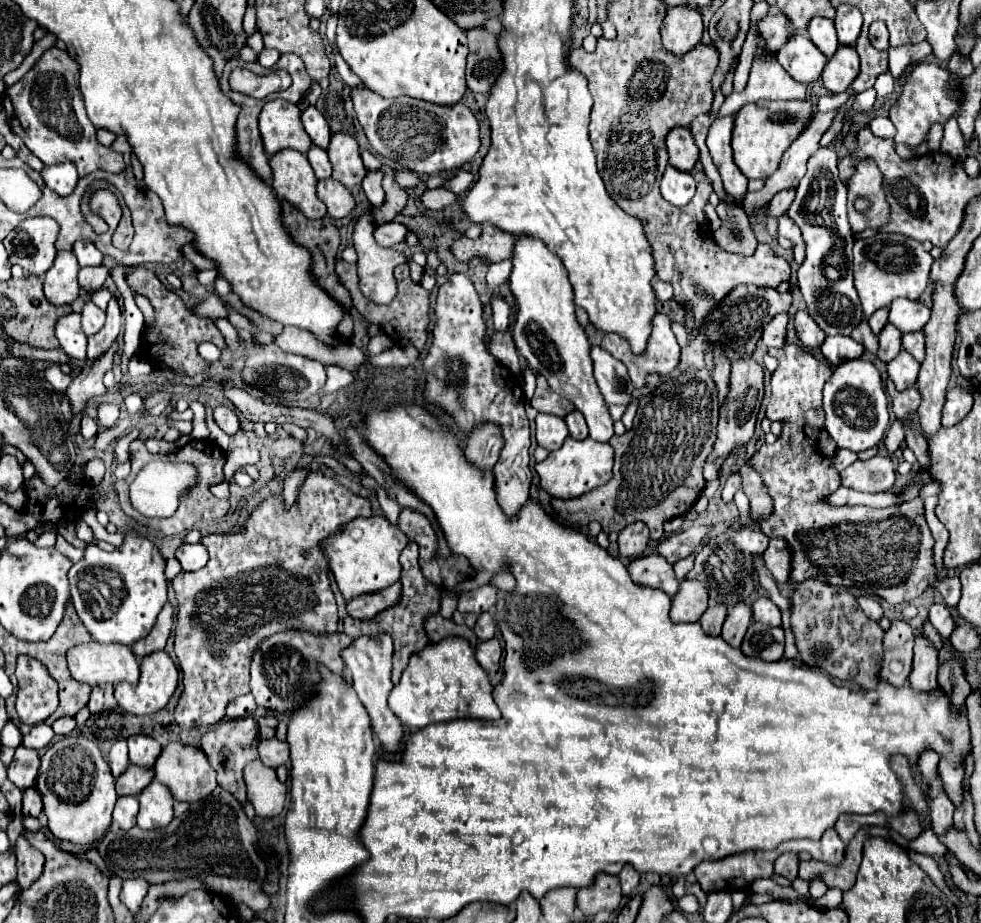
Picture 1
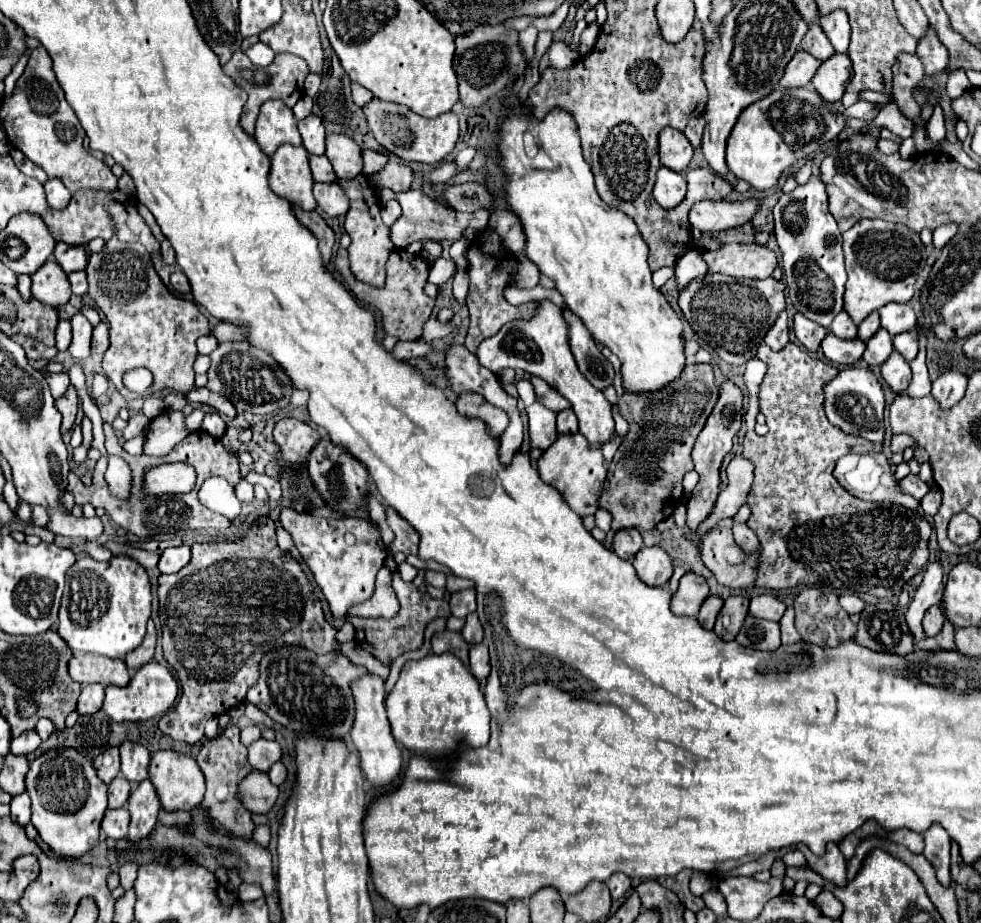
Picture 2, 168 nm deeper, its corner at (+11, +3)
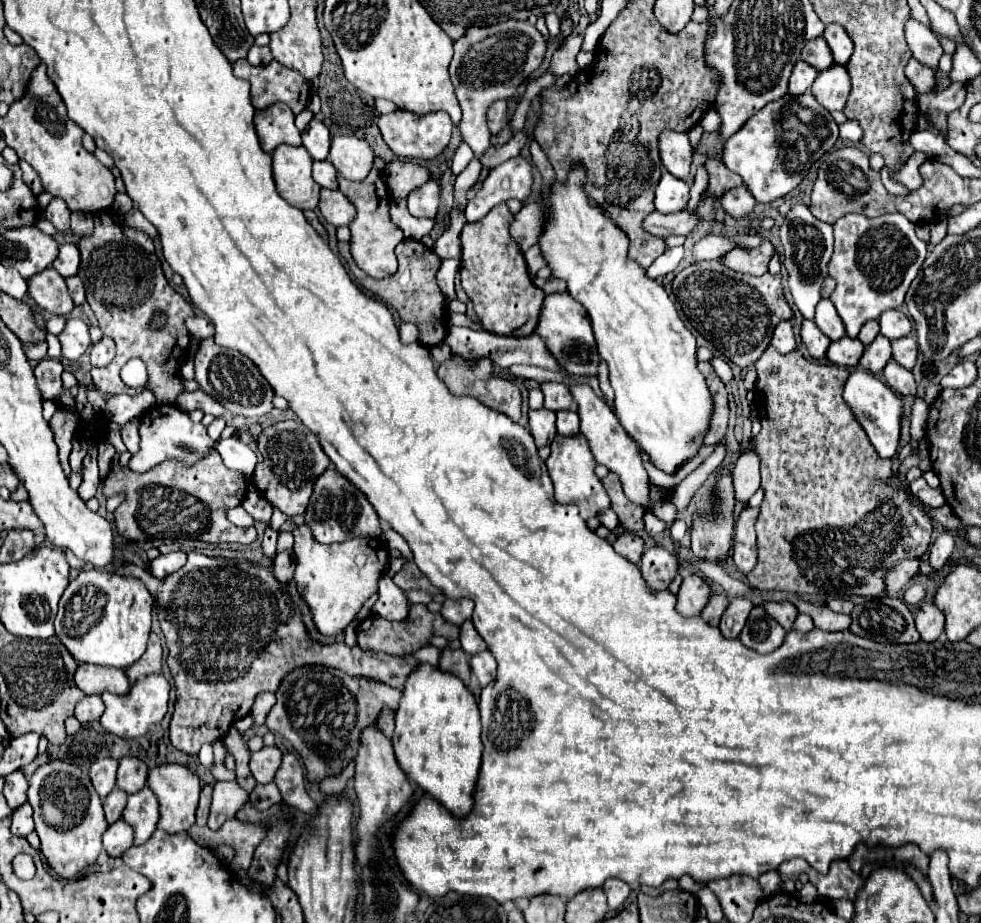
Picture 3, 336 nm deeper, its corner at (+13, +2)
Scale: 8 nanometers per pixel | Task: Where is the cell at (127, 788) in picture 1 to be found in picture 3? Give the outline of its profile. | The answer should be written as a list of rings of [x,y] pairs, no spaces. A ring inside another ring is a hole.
[[[114,788],[106,798],[104,798],[104,812],[106,812],[106,820],[108,824],[116,822],[118,818],[122,818],[122,810],[126,806],[126,798],[128,794],[120,788]]]

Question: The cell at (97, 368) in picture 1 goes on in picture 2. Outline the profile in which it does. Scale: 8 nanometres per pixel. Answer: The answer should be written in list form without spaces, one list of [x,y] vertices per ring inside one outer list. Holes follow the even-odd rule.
[[[70,387],[64,397],[60,397],[56,401],[56,407],[58,411],[62,413],[62,433],[68,433],[74,425],[74,419],[76,419],[76,411],[78,411],[78,393],[74,387]]]

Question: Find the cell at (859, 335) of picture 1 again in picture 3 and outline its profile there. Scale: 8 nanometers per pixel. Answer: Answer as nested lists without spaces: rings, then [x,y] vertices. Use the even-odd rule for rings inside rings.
[[[822,300],[818,302],[818,310],[816,310],[816,316],[814,316],[814,322],[818,328],[822,328],[822,332],[830,338],[830,340],[838,340],[842,336],[846,336],[846,330],[844,330],[844,324],[838,316],[838,312],[834,310],[834,304],[830,300]]]

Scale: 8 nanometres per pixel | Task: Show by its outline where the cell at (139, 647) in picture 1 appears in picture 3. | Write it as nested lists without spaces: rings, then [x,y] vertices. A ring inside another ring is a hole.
[[[150,632],[150,640],[148,640],[148,648],[142,654],[142,658],[138,662],[134,662],[132,666],[128,666],[124,672],[128,676],[128,680],[134,684],[136,680],[144,678],[146,674],[156,674],[162,668],[162,646],[160,646],[160,638]]]

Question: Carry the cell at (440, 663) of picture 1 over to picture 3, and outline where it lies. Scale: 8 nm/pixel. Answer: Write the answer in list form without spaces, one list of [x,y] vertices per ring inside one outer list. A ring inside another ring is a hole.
[[[420,664],[406,678],[400,706],[396,710],[394,754],[400,768],[412,776],[426,794],[440,800],[454,816],[470,812],[472,790],[476,784],[482,740],[480,712],[474,694],[454,674],[438,666]]]

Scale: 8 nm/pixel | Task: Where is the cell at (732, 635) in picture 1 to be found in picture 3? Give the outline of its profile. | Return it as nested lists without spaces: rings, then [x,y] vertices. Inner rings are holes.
[[[734,598],[730,600],[726,612],[720,618],[720,630],[726,638],[738,638],[750,610],[754,608],[754,604],[748,598]]]

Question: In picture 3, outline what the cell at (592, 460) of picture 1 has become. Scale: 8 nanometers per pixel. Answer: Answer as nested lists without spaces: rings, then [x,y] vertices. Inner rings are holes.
[[[582,434],[576,436],[556,436],[554,442],[550,444],[552,454],[546,460],[546,468],[548,474],[554,482],[554,490],[556,490],[556,500],[566,504],[566,502],[574,502],[580,508],[580,514],[584,520],[596,516],[600,510],[610,506],[608,494],[600,482],[600,478],[594,474],[594,466],[596,460],[588,448],[588,442]]]

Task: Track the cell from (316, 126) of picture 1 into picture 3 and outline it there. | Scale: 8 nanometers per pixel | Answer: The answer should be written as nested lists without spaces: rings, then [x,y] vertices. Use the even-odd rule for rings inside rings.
[[[312,120],[302,132],[302,146],[314,160],[324,160],[330,150],[330,132],[320,120]]]

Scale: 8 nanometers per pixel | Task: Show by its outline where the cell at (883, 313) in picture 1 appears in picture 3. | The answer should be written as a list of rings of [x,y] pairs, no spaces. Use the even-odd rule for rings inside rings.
[[[870,320],[870,322],[866,322],[866,326],[862,326],[862,330],[858,334],[858,340],[864,342],[864,346],[868,346],[878,336],[878,332],[880,332],[878,320]]]

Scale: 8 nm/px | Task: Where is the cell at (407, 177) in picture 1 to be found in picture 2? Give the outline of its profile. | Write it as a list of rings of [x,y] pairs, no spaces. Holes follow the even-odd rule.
[[[448,161],[448,163],[442,163],[440,167],[436,167],[432,173],[428,173],[426,179],[430,179],[430,181],[436,183],[436,185],[438,185],[438,183],[446,185],[446,183],[452,183],[452,179],[454,179],[458,173],[462,173],[462,171],[458,171],[456,163],[454,163],[454,161]]]

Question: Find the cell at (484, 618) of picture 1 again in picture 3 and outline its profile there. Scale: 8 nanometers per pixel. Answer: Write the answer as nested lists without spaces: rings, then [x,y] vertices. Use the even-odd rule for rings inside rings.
[[[466,620],[462,626],[460,626],[460,642],[462,642],[462,650],[466,654],[478,654],[482,650],[486,650],[486,642],[480,638],[480,634],[476,632],[472,620]]]

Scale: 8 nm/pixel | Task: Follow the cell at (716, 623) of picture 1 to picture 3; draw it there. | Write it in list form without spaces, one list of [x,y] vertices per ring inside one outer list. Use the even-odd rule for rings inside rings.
[[[712,594],[710,600],[708,600],[708,604],[706,604],[706,608],[702,610],[700,616],[702,616],[702,620],[708,622],[710,626],[718,626],[720,616],[722,616],[722,612],[726,610],[726,606],[728,606],[728,598],[726,598],[724,594]]]

